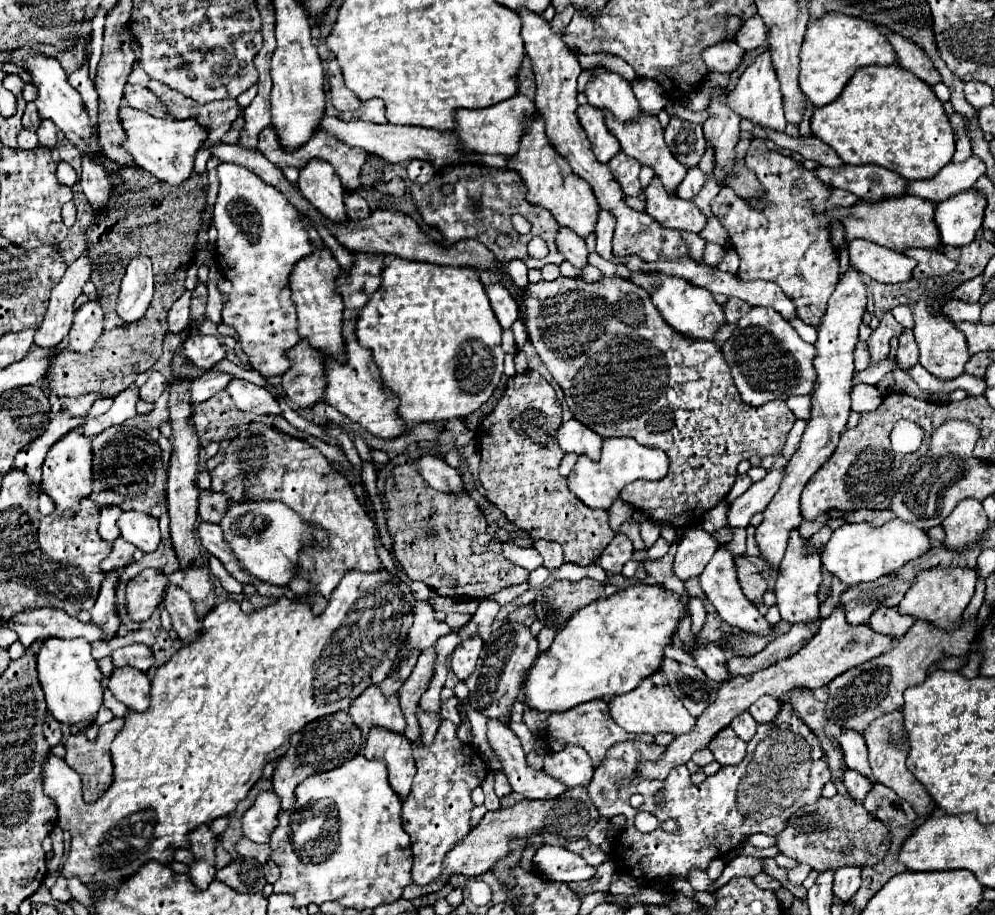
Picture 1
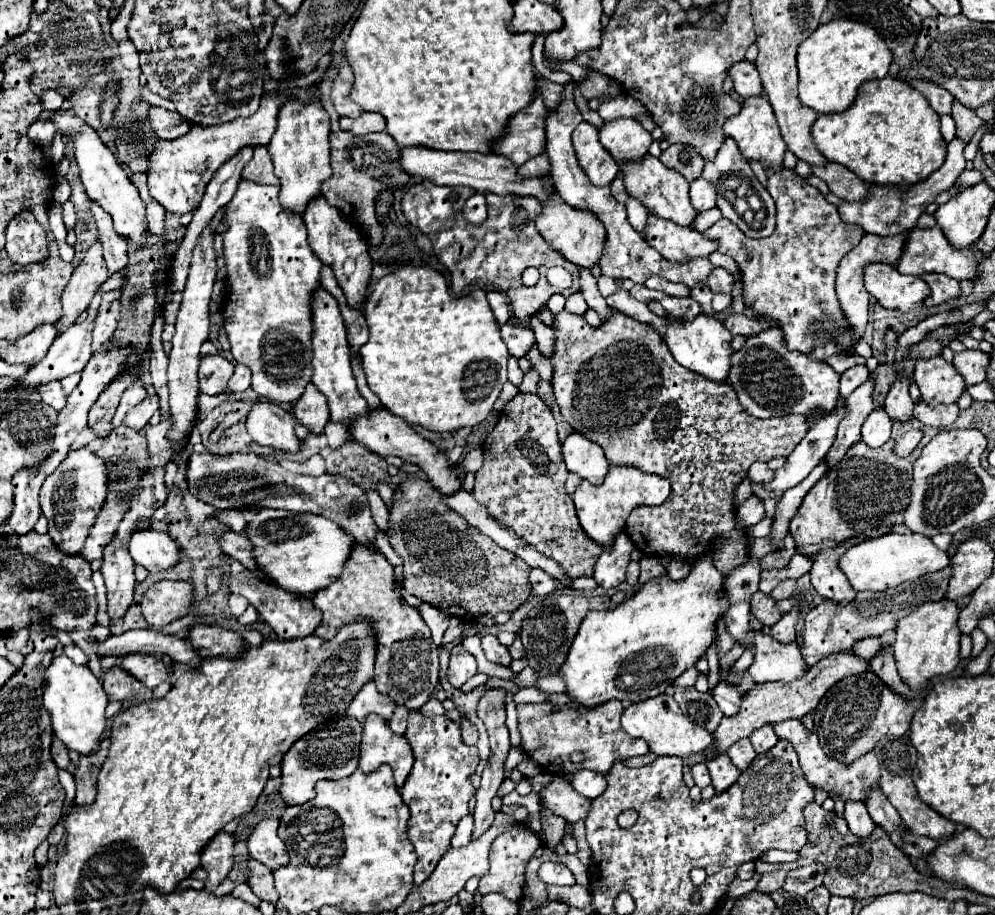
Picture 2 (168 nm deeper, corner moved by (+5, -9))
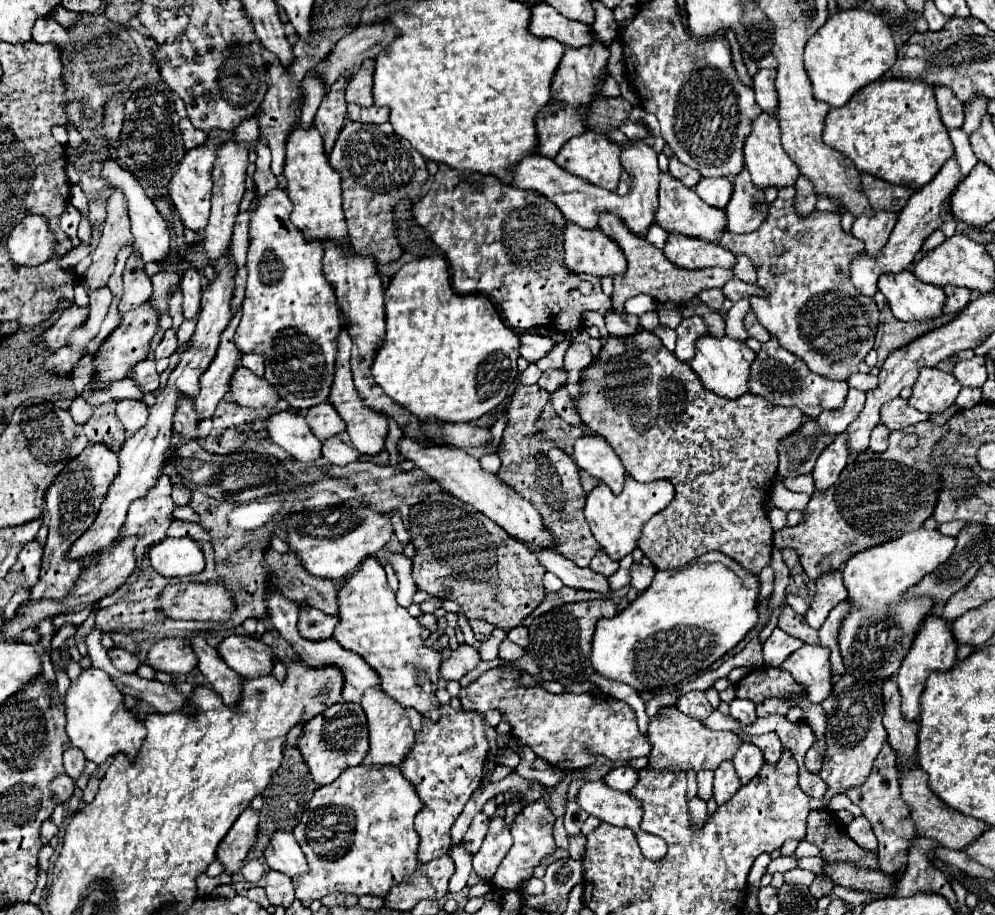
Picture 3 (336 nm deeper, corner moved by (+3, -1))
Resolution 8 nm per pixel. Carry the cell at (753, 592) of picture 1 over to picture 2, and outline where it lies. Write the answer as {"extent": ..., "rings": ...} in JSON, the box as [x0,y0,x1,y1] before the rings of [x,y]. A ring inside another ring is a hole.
{"extent":[750,590,782,626],"rings":[[[760,590],[752,594],[750,610],[752,610],[752,614],[754,614],[762,624],[768,624],[768,626],[774,626],[774,624],[778,622],[780,614],[782,614],[782,612],[776,608],[776,602],[774,602],[770,596],[766,596],[764,592],[760,592]]]}

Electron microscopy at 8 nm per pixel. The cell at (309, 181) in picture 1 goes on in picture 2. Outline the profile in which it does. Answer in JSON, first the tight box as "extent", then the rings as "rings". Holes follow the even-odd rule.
{"extent":[302,196,372,308],"rings":[[[324,196],[312,198],[312,202],[308,202],[302,218],[308,228],[308,242],[312,242],[314,254],[334,270],[336,280],[338,280],[340,288],[344,290],[350,308],[360,308],[360,304],[366,298],[366,286],[368,286],[368,278],[370,278],[370,270],[372,270],[372,258],[368,254],[364,236],[360,232],[354,232],[352,224],[346,218],[342,218],[340,214],[336,214],[336,208],[330,206],[324,200]]]}

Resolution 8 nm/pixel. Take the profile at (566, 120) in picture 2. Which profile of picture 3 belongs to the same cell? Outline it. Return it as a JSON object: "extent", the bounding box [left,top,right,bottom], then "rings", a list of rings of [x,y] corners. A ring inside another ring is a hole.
{"extent":[600,214,734,314],"rings":[[[602,214],[600,218],[600,230],[612,238],[624,252],[626,260],[628,260],[628,272],[620,278],[614,278],[614,294],[612,294],[612,302],[614,302],[614,310],[618,314],[624,314],[624,302],[628,298],[634,298],[638,294],[648,294],[652,296],[656,302],[674,302],[674,304],[688,304],[692,298],[696,298],[702,290],[708,288],[722,288],[734,274],[732,270],[722,270],[722,268],[710,268],[710,270],[682,270],[678,266],[674,266],[662,250],[658,250],[656,246],[652,246],[648,240],[642,238],[634,238],[626,226],[622,226],[622,222],[616,222],[614,214]]]}

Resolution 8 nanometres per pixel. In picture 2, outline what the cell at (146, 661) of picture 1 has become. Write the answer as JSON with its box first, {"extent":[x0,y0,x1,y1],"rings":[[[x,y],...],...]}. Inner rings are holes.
{"extent":[120,654,168,688],"rings":[[[128,654],[120,660],[120,668],[132,674],[134,678],[138,678],[148,688],[156,688],[160,682],[168,678],[168,670],[164,662],[148,654]]]}

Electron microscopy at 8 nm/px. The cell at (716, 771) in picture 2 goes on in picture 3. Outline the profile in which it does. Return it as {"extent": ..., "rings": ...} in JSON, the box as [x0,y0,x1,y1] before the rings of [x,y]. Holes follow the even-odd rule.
{"extent":[714,762,740,804],"rings":[[[722,762],[718,770],[714,772],[714,800],[716,804],[726,804],[740,788],[738,774],[734,774],[734,764],[732,762]]]}

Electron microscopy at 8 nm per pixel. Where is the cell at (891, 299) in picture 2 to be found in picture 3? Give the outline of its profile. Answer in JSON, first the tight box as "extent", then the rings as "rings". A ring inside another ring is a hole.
{"extent":[878,270,946,322],"rings":[[[910,270],[882,276],[878,288],[886,296],[896,320],[926,322],[942,316],[946,304],[944,290],[938,290],[938,286],[926,286]]]}

